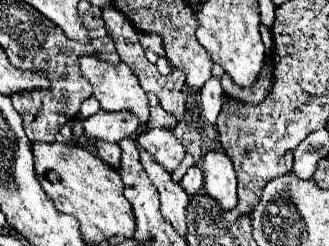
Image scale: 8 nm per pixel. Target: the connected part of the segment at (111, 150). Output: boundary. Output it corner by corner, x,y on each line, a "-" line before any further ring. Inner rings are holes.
95,140
95,150
99,154
99,158
103,158
109,166
119,168
119,160
121,160
121,148
117,142
105,142
105,140

